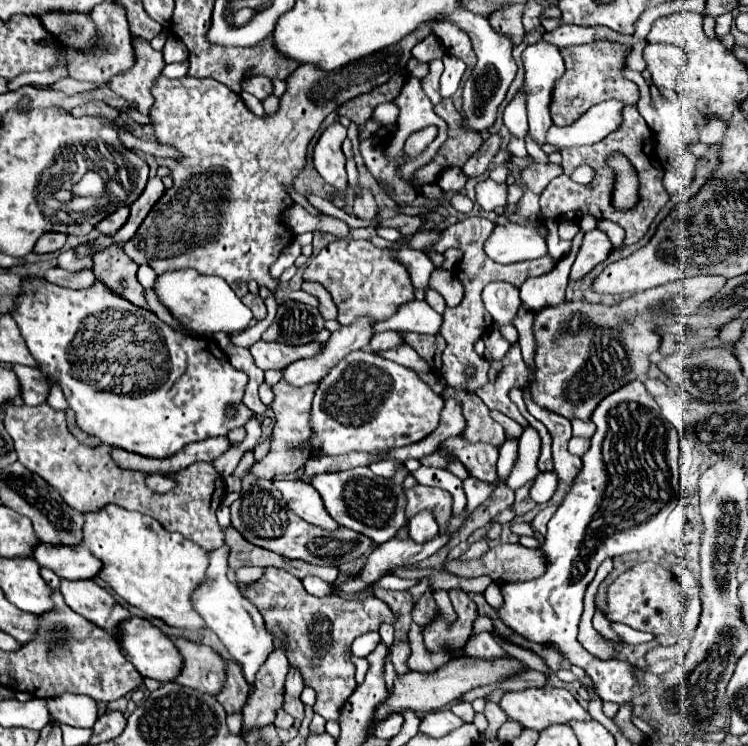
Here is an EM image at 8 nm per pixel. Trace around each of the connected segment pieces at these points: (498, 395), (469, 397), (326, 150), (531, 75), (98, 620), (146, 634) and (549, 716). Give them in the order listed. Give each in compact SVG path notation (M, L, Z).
M514 344L514 346L510 346L508 354L502 360L492 362L488 382L476 394L484 402L488 402L490 408L500 410L502 414L506 414L506 416L514 418L516 422L520 422L522 426L526 426L528 422L522 418L516 404L510 400L508 392L512 388L524 388L528 384L528 376L530 376L530 370L522 360L520 346Z
M448 386L442 394L442 400L456 398L462 406L462 414L466 418L466 428L462 438L468 438L468 442L487 442L494 444L496 448L502 446L504 442L505 431L496 420L490 418L490 410L474 392L458 390Z
M336 122L320 136L318 144L314 146L314 168L324 178L326 184L330 184L338 194L342 194L348 188L346 178L346 158L342 154L342 142L346 138L346 128Z
M539 40L528 45L522 53L522 62L524 62L524 90L526 90L526 112L528 112L528 124L530 124L530 134L538 144L544 144L544 136L548 126L552 124L548 106L552 102L552 86L556 80L564 74L564 58L560 54L560 48Z
M62 580L62 594L74 612L110 634L114 634L118 624L130 616L130 612L94 580Z
M132 616L132 618L124 620L120 624L120 628L116 630L116 638L118 638L126 658L134 664L134 668L142 676L148 676L148 678L154 678L160 682L172 682L174 676L182 668L182 658L174 646L174 642L160 628L156 628L150 620L144 620L140 616Z
M546 686L546 688L526 688L522 692L504 692L498 704L508 718L520 722L524 728L530 730L544 730L548 724L568 724L570 720L590 720L588 710L584 710L566 688Z

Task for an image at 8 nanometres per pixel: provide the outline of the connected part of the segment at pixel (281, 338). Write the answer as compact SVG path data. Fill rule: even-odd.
M288 300L278 306L276 318L262 334L262 340L282 344L308 344L324 328L324 316L318 308Z

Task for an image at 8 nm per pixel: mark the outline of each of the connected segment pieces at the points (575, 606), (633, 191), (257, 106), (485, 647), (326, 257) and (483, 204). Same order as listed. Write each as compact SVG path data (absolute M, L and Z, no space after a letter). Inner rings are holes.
M640 378L624 384L620 390L608 394L600 406L592 412L592 422L596 424L596 434L592 436L590 450L582 456L582 472L570 486L566 498L554 512L552 520L548 522L548 532L544 538L544 544L540 546L546 554L546 574L528 582L516 582L516 584L502 584L502 596L504 606L500 608L500 618L504 624L508 624L514 632L522 634L528 640L552 644L556 646L572 664L582 666L596 688L596 694L602 700L610 700L616 704L624 704L628 700L634 700L640 692L646 690L646 686L636 686L636 680L632 676L632 668L624 660L612 660L602 662L598 658L592 658L582 644L576 640L578 636L578 622L582 616L582 598L586 592L586 586L592 582L596 568L610 556L626 554L626 552L640 552L654 546L656 540L652 540L654 528L658 528L664 520L654 520L654 516L662 510L674 510L680 498L680 464L678 464L678 430L662 420L660 406L656 400L648 394L644 382Z
M610 154L606 164L614 170L614 204L618 210L632 210L638 202L638 178L624 154Z
M242 92L240 96L242 96L244 104L246 104L254 114L258 114L258 116L264 116L264 114L266 114L264 108L262 108L262 102L260 102L258 98L252 98L252 94L248 94L248 92Z
M480 632L480 634L472 634L468 638L468 642L464 646L464 656L492 660L498 656L506 656L506 652L498 646L498 642L488 632Z
M344 238L328 244L308 262L304 280L320 282L332 294L334 304L338 306L338 322L344 326L362 316L374 322L388 320L398 312L398 306L412 300L412 286L406 266L394 258L390 248L380 250L368 240Z
M482 180L476 184L476 202L482 210L494 210L506 204L506 184L496 184L494 180Z

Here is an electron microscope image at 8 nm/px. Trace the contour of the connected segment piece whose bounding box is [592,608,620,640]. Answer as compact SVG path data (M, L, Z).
M596 608L596 614L594 614L594 618L592 618L592 624L594 624L594 628L596 628L602 636L606 636L606 638L610 638L610 640L620 640L620 638L610 630L610 622L608 622L606 614L604 614L600 608Z

